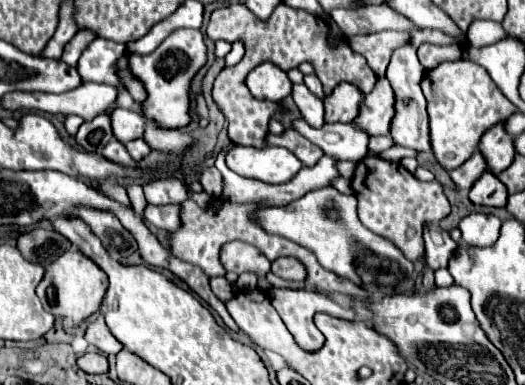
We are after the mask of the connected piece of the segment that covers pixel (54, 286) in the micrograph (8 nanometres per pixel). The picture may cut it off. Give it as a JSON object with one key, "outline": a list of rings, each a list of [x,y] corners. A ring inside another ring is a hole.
{"outline":[[[66,251],[62,253],[44,273],[44,279],[36,287],[36,295],[42,303],[42,307],[52,313],[54,317],[68,317],[76,325],[80,325],[84,319],[94,315],[100,309],[102,297],[106,293],[106,273],[94,265],[86,255],[78,251]]]}

